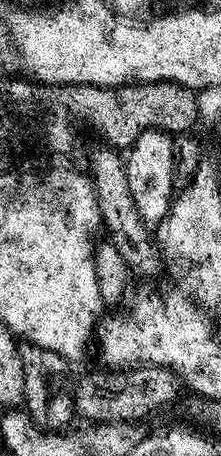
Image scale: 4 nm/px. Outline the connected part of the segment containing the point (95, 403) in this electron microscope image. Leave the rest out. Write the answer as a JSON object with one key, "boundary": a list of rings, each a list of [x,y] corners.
{"boundary":[[[137,366],[131,370],[99,370],[84,376],[74,384],[74,412],[77,417],[85,416],[88,422],[111,424],[113,422],[144,422],[151,412],[164,408],[176,400],[182,389],[182,381],[170,368],[163,366]]]}

